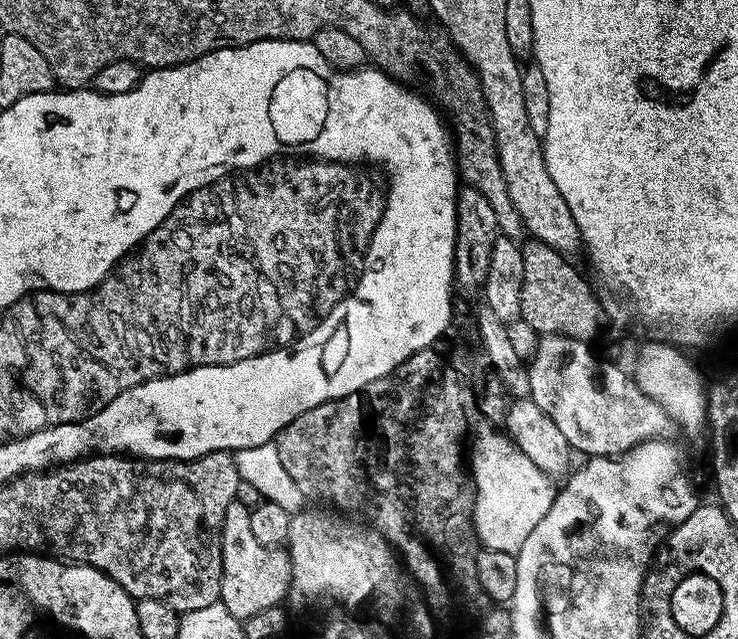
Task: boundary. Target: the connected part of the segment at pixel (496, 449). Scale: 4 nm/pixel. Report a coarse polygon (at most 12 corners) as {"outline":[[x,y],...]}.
{"outline":[[484,426],[473,521],[479,543],[519,552],[558,488]]}

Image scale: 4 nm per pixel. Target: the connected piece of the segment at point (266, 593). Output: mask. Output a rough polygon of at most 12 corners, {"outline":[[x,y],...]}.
{"outline":[[226,509],[219,603],[243,622],[285,599],[292,560]]}

